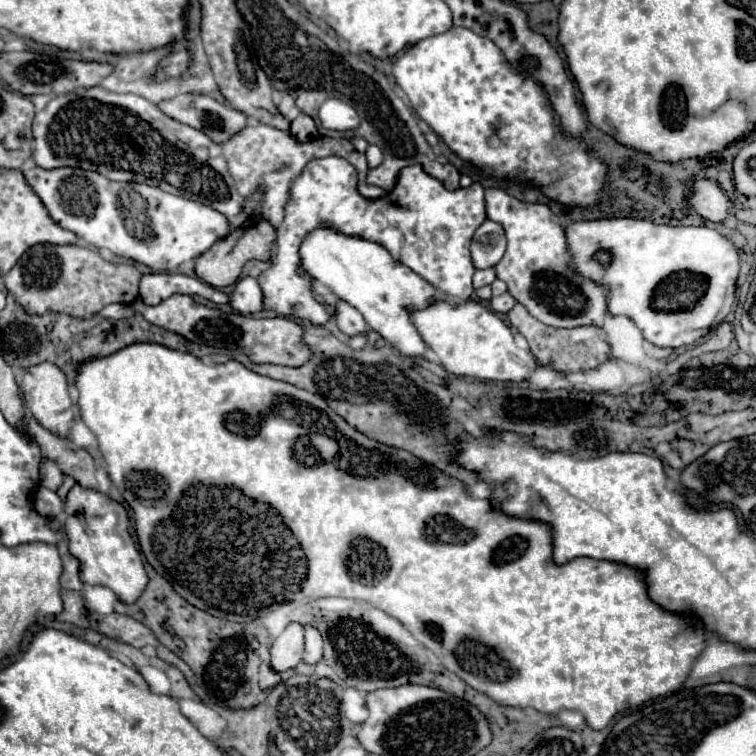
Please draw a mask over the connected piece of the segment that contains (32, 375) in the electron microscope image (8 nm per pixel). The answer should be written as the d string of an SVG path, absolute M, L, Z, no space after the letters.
M43 362L41 366L31 366L29 370L23 370L23 386L21 386L21 392L23 392L23 398L25 398L25 404L29 406L29 412L33 414L33 418L43 426L47 428L49 432L57 434L57 436L63 436L63 438L69 438L69 430L71 430L71 424L73 424L73 410L71 410L71 398L69 398L69 392L67 392L67 380L65 380L65 374L49 364L49 362Z

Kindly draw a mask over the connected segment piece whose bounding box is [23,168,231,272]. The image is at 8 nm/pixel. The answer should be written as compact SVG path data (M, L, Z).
M35 168L35 172L23 172L23 176L41 198L55 224L75 232L95 248L107 248L113 254L131 258L155 272L175 272L179 264L201 256L231 232L229 220L221 212L153 186L109 182L99 172L73 168Z

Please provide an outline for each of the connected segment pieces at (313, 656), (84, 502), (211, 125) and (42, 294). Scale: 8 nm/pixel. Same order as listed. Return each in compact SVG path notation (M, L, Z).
M307 628L305 630L305 656L303 656L303 660L307 664L317 664L321 660L321 652L323 652L321 636L317 634L317 630Z
M75 484L65 502L65 534L69 538L69 552L79 560L83 584L107 586L125 604L139 600L147 586L147 574L137 544L129 534L127 510L121 504Z
M179 94L159 104L161 112L177 122L203 130L211 140L225 142L247 126L247 116L227 104L219 104L211 96Z
M33 246L21 262L5 274L5 290L15 302L35 316L47 312L69 314L73 318L93 318L101 308L121 302L133 304L139 298L141 272L135 266L105 262L97 250L71 246Z

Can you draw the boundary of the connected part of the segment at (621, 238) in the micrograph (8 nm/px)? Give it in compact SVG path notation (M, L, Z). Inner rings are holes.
M609 218L609 220L591 220L591 222L573 222L565 226L567 236L567 252L571 256L569 268L579 272L581 276L589 278L595 284L603 284L609 288L607 296L607 312L611 316L627 316L631 318L637 328L643 332L643 336L661 348L683 348L689 344L699 342L707 332L721 320L725 312L731 310L735 302L735 280L739 274L739 254L735 244L723 236L721 232L707 228L707 226L657 226L649 220L637 220L637 218ZM607 248L613 252L613 262L609 266L601 266L591 256L595 250ZM679 270L691 270L705 274L709 280L707 292L701 300L697 300L693 310L679 310L679 312L655 312L649 308L649 302L653 298L653 292L657 284L667 278L673 272Z

